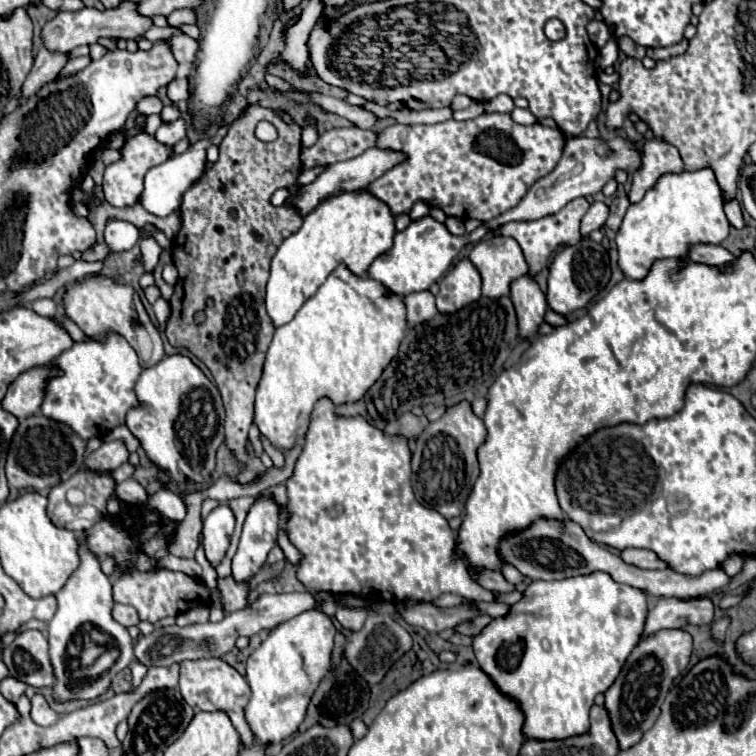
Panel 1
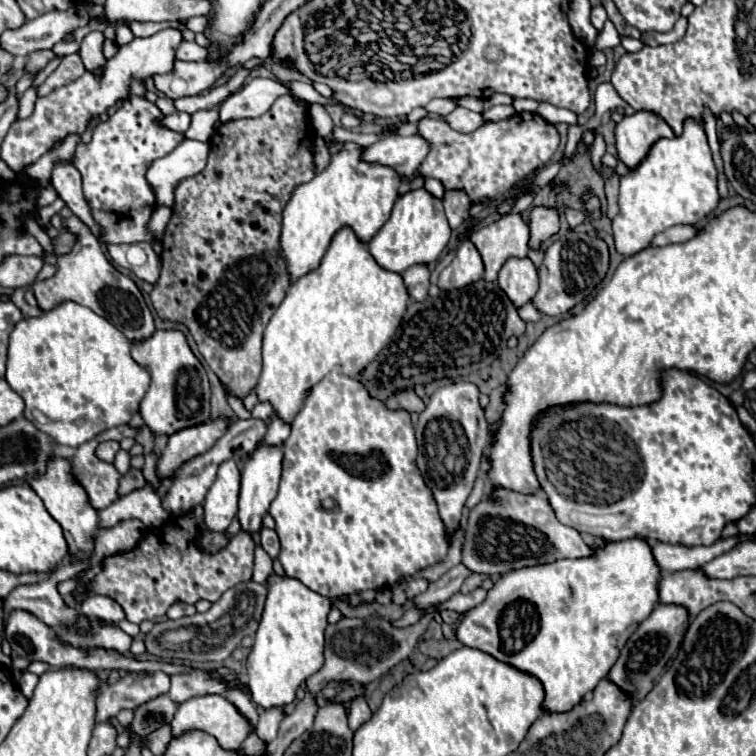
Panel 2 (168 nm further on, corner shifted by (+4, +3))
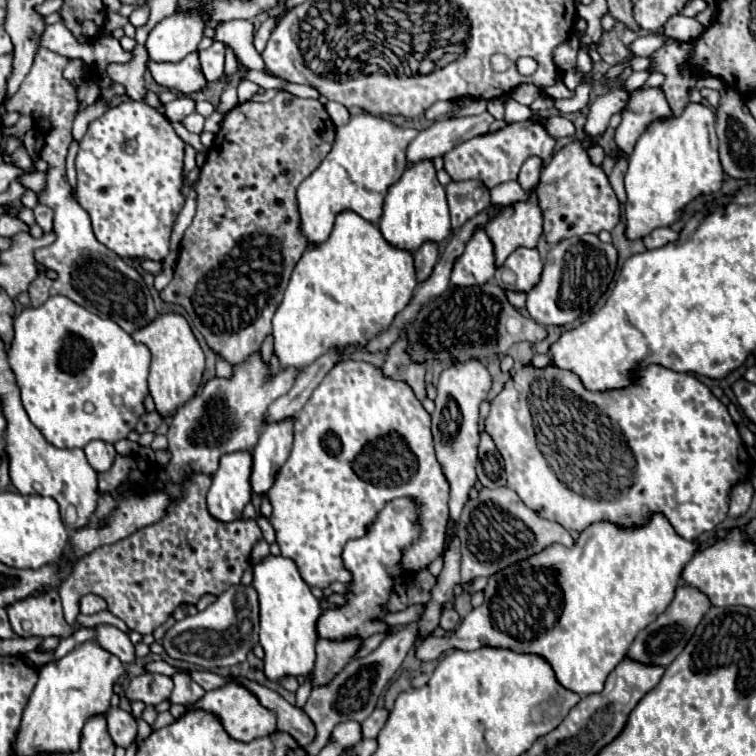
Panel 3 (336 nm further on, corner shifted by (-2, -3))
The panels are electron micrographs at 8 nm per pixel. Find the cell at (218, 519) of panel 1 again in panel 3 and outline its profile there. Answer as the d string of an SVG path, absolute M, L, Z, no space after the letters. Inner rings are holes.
M235 451L223 455L207 493L211 515L223 523L241 519L243 507L251 501L251 453Z

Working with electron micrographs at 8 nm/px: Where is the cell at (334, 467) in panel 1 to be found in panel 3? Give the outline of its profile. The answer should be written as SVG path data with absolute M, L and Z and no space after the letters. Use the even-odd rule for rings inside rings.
M365 361L337 363L313 391L293 423L295 439L291 455L277 473L267 497L273 505L271 525L277 533L281 555L295 561L301 579L309 587L327 589L335 581L351 583L351 571L343 567L343 547L347 539L361 539L367 535L371 523L375 523L379 511L391 503L391 499L405 497L419 507L417 523L421 533L415 543L401 551L401 567L417 573L427 569L443 553L449 519L449 485L435 459L431 417L405 383L383 377L379 369Z

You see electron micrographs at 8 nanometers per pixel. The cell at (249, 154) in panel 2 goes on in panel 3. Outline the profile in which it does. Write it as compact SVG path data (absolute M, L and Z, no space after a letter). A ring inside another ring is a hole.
M283 89L267 103L247 101L233 107L215 135L201 175L193 185L197 193L197 211L183 233L173 279L161 291L161 299L183 307L207 345L229 365L251 359L251 355L261 351L265 337L271 335L271 319L283 301L291 271L307 249L299 233L295 189L327 157L333 139L335 125L325 107L317 99L301 99Z

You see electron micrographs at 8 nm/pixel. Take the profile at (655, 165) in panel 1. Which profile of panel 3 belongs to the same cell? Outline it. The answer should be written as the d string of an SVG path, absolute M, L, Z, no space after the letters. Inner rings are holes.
M659 87L639 89L631 95L621 115L623 115L623 121L615 131L615 143L625 155L631 155L639 135L643 135L643 131L651 123L655 123L655 119L669 119L671 109Z

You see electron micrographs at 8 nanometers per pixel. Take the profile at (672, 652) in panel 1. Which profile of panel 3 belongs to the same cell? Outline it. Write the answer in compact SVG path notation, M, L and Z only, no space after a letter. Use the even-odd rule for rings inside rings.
M679 585L675 591L675 599L671 601L671 605L651 623L647 625L633 641L633 645L627 651L629 659L635 659L637 663L643 665L657 665L657 667L669 667L673 663L673 659L683 651L683 647L687 645L687 641L691 639L695 627L699 625L699 621L703 619L703 615L709 611L709 599L691 587Z

